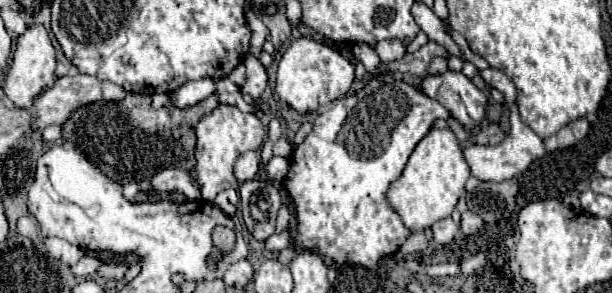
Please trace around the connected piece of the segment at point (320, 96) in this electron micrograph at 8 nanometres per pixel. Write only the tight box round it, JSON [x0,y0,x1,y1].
[276,36,354,114]

